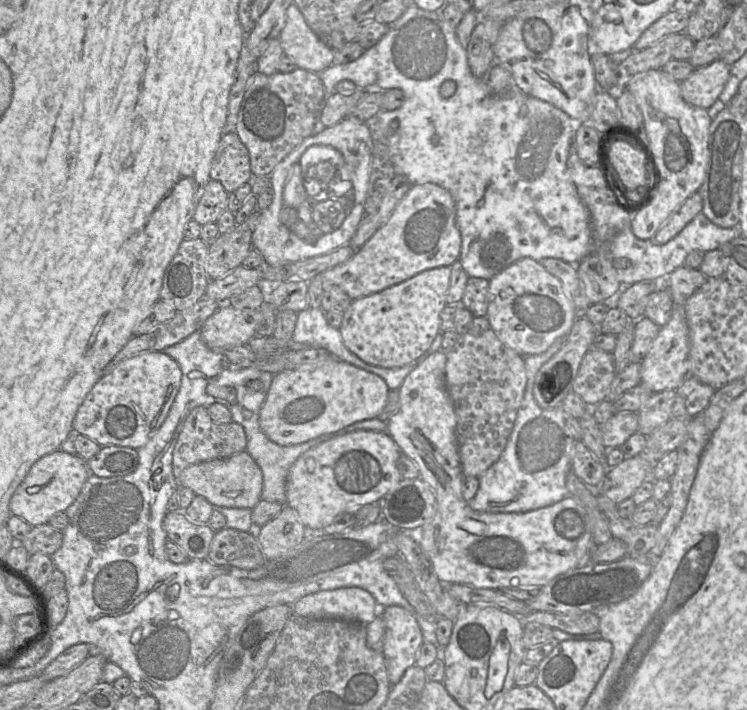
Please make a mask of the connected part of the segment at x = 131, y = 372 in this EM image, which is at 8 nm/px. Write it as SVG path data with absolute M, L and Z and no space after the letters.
M163 351L133 355L119 362L95 383L79 406L73 420L75 434L81 434L100 447L122 446L138 450L160 428L180 389L182 371Z

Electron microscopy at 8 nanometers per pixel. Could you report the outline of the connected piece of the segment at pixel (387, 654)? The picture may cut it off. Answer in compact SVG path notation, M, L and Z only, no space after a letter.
M401 606L384 607L381 617L385 623L382 654L392 686L400 681L409 667L416 664L423 636L415 616Z

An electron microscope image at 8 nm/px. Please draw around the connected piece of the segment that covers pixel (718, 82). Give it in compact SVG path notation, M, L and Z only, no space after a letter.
M717 59L710 64L695 68L682 82L682 98L688 104L708 109L719 97L729 78L730 66Z

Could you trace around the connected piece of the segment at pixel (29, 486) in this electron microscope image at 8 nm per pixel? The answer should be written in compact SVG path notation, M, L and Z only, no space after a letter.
M55 450L32 465L10 499L10 513L31 527L46 524L52 516L65 512L76 500L89 474L87 462L81 457Z

